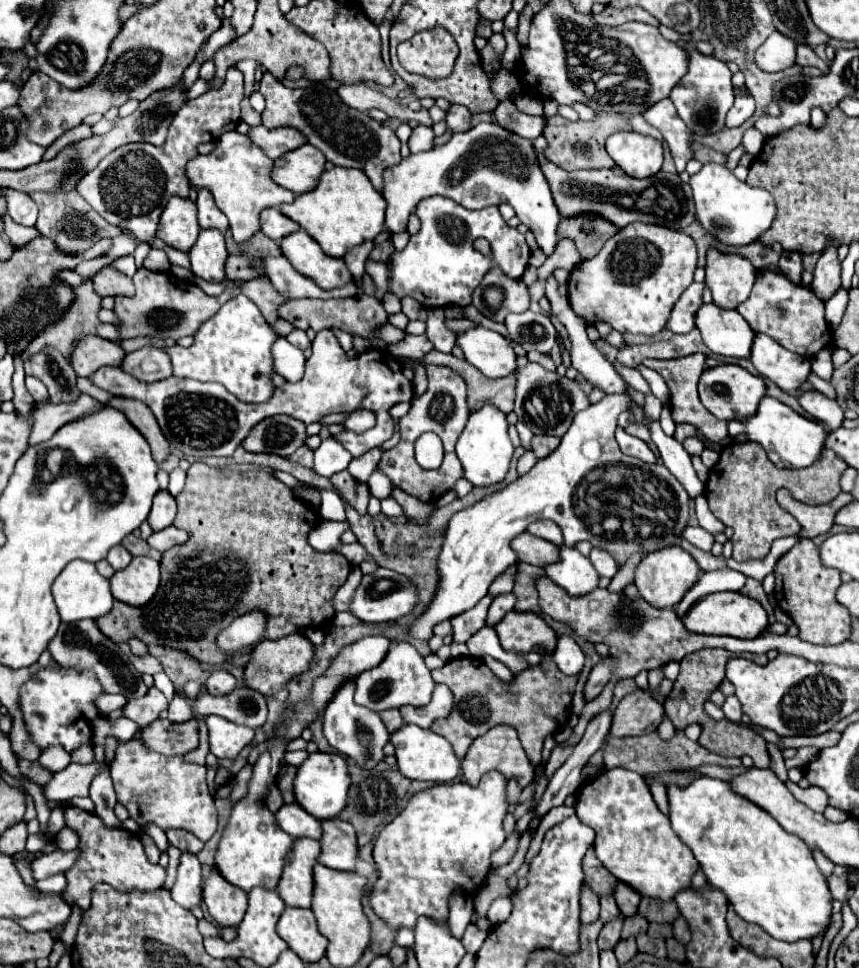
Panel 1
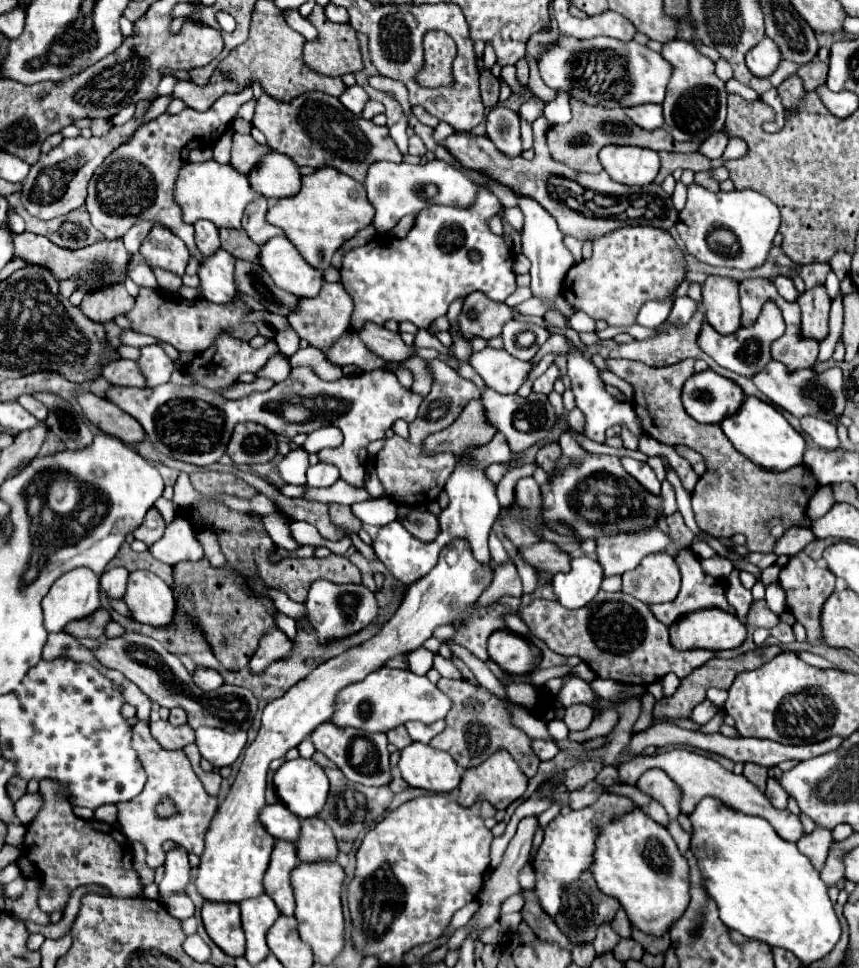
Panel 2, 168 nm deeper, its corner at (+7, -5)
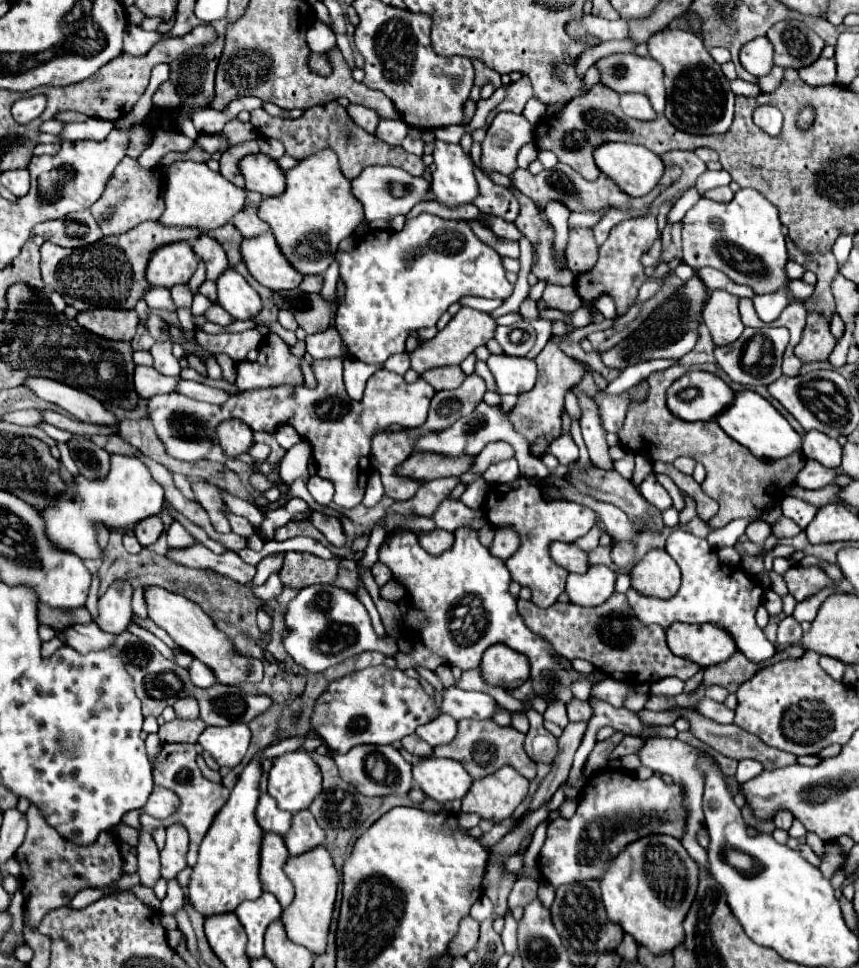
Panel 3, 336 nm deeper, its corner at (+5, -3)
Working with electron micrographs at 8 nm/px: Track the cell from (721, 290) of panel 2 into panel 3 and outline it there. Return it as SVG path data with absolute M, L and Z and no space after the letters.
M710 290L702 310L702 320L708 326L716 346L732 344L744 330L738 314L738 296L724 290Z

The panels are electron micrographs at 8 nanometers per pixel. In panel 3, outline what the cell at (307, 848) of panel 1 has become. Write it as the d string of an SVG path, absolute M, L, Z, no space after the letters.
M266 834L260 850L260 882L266 892L272 892L280 906L286 910L294 900L294 886L284 874L284 862L288 860L288 848L278 834Z

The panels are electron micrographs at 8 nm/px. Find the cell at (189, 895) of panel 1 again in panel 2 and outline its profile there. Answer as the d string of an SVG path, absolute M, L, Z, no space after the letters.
M174 846L166 854L164 862L164 878L160 882L160 896L166 898L170 894L176 894L186 888L190 880L190 864L188 864L188 852L182 846Z

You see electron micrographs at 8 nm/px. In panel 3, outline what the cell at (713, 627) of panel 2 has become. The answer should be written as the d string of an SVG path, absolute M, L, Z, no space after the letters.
M672 624L666 630L672 654L688 658L700 666L712 666L728 660L738 648L728 630L714 624Z

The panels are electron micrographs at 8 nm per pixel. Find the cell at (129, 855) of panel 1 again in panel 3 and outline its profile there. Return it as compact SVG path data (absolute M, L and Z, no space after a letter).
M32 804L26 812L28 832L22 846L16 850L16 860L22 866L24 880L24 906L30 926L38 926L40 918L52 908L66 906L70 898L84 888L104 888L112 886L122 876L122 854L120 842L112 832L100 832L96 842L88 846L76 846L74 842L62 838L52 826L48 826L42 812Z

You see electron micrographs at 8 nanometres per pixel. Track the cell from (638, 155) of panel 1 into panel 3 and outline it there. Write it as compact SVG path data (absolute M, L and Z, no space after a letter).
M620 142L602 144L594 150L594 160L596 160L600 172L608 174L608 178L612 178L620 186L620 190L624 190L626 194L630 194L634 198L646 196L660 182L660 178L664 174L664 164L662 164L660 156L640 144L620 144Z

